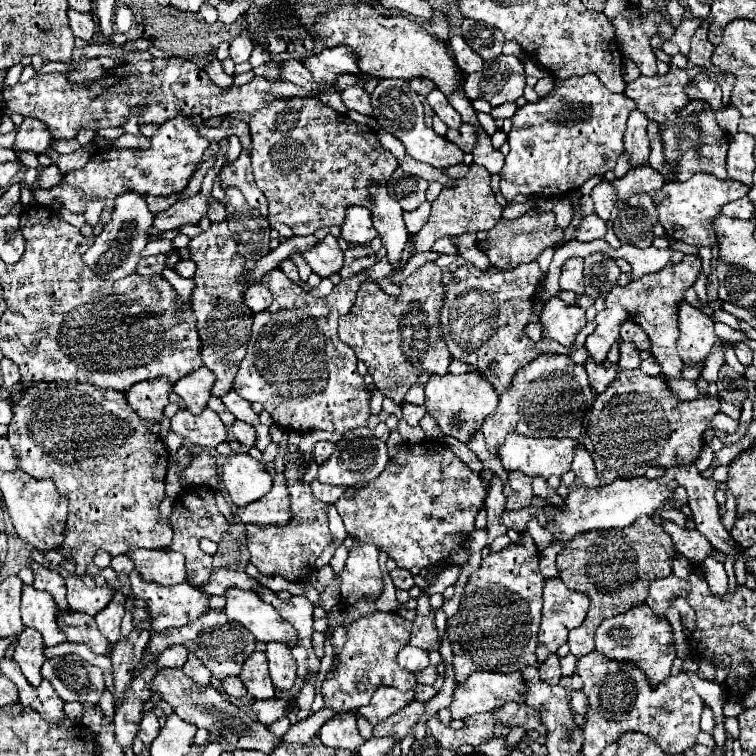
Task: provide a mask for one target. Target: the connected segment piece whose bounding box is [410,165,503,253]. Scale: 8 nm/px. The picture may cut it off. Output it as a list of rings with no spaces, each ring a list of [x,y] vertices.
[[[472,165],[468,177],[460,179],[456,183],[458,185],[454,189],[442,189],[440,197],[432,203],[432,213],[430,213],[428,223],[416,235],[412,235],[412,247],[410,247],[412,253],[430,251],[432,243],[438,241],[440,237],[446,237],[446,235],[488,231],[501,218],[503,209],[497,203],[492,189],[490,189],[490,173],[484,167]]]

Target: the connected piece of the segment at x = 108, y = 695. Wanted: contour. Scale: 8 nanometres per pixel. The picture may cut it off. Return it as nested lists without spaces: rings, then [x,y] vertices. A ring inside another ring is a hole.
[[[108,690],[104,691],[99,700],[99,706],[105,717],[113,721],[115,714],[115,702],[112,693]]]

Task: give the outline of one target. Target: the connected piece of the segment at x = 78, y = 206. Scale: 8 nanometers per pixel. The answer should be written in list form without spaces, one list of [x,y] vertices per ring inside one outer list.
[[[174,117],[158,127],[158,133],[150,137],[150,149],[138,151],[138,149],[120,149],[120,147],[106,147],[98,149],[90,155],[88,163],[82,169],[74,169],[64,175],[64,181],[52,189],[42,189],[34,185],[32,193],[34,199],[40,205],[52,205],[54,199],[60,201],[60,205],[72,213],[84,213],[84,197],[100,199],[104,203],[100,223],[106,225],[110,221],[116,197],[126,191],[146,195],[160,195],[170,197],[174,193],[180,193],[190,183],[192,173],[198,169],[204,151],[208,149],[208,139],[198,133],[198,125],[194,125],[188,117]]]

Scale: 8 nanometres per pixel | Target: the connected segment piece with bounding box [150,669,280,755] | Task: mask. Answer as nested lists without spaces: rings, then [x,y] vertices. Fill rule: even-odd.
[[[182,669],[158,671],[150,683],[150,691],[160,695],[160,699],[166,701],[182,721],[192,723],[196,727],[204,727],[214,737],[226,739],[230,745],[234,745],[238,749],[258,749],[268,755],[280,743],[280,739],[276,735],[272,735],[266,725],[260,725],[258,721],[250,719],[242,709],[232,705],[228,701],[228,697],[224,693],[220,693],[214,685],[206,685],[206,687],[196,685],[188,675],[184,675]],[[238,711],[240,711],[240,717],[238,717]]]

